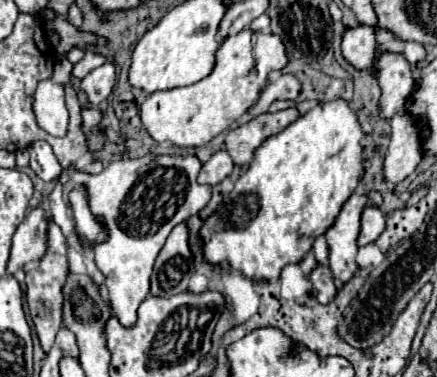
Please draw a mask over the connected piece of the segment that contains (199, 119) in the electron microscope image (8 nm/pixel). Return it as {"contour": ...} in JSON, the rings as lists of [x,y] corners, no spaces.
{"contour":[[[244,28],[236,36],[228,36],[216,54],[216,68],[204,80],[172,90],[160,90],[146,98],[140,118],[148,134],[156,142],[172,142],[176,146],[198,148],[228,130],[256,102],[268,86],[268,74],[288,64],[284,42],[276,34],[262,34]]]}

